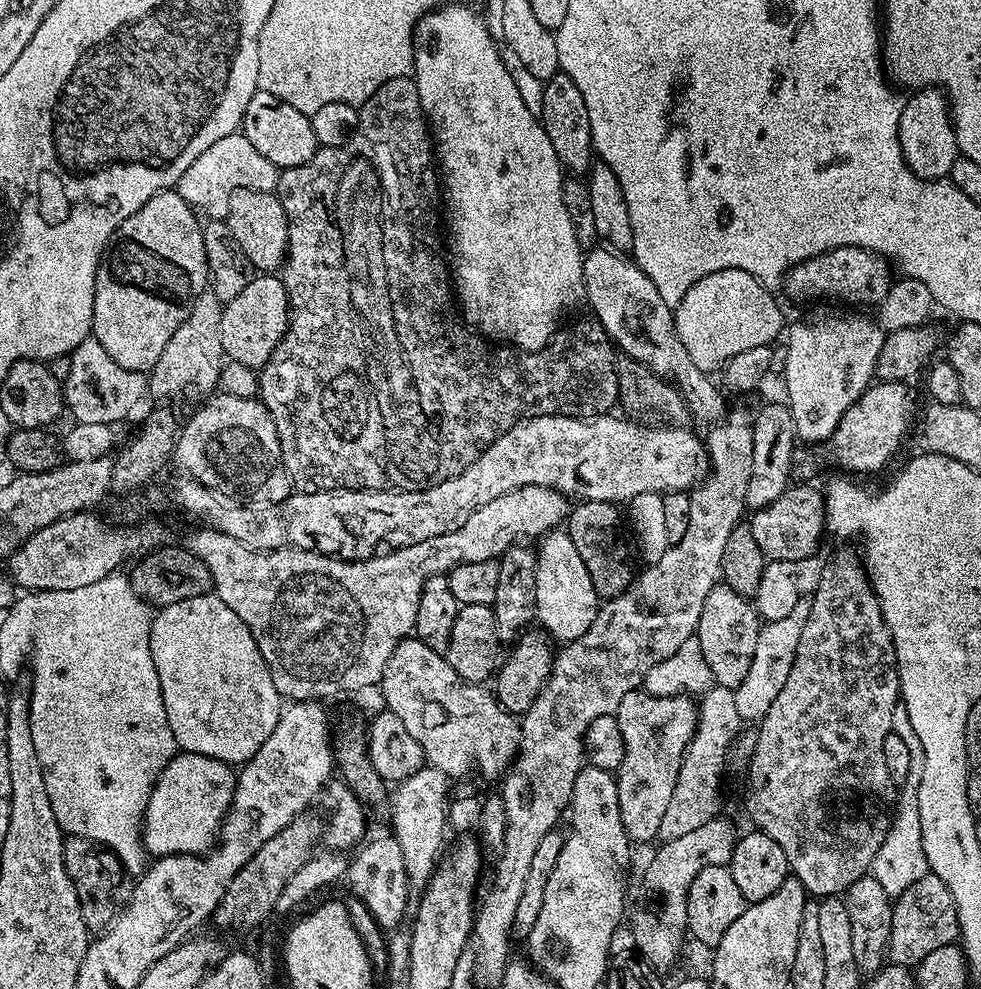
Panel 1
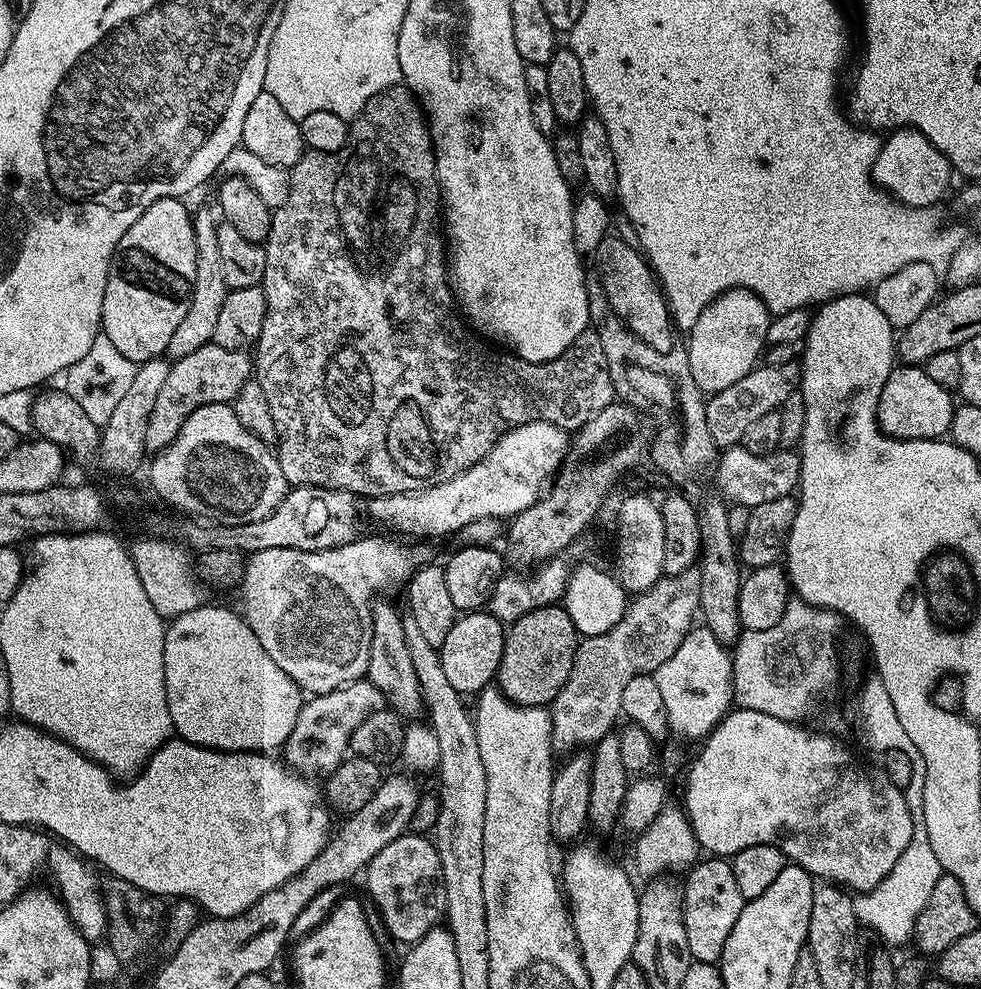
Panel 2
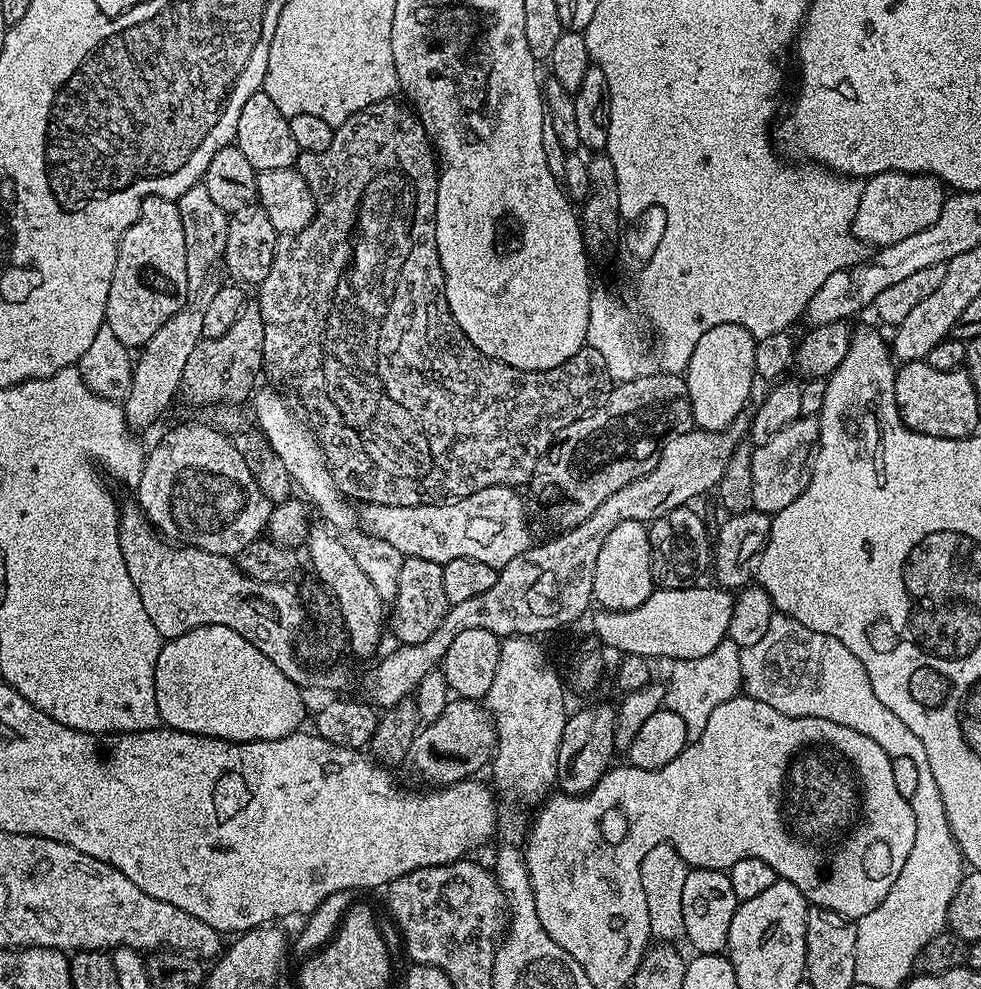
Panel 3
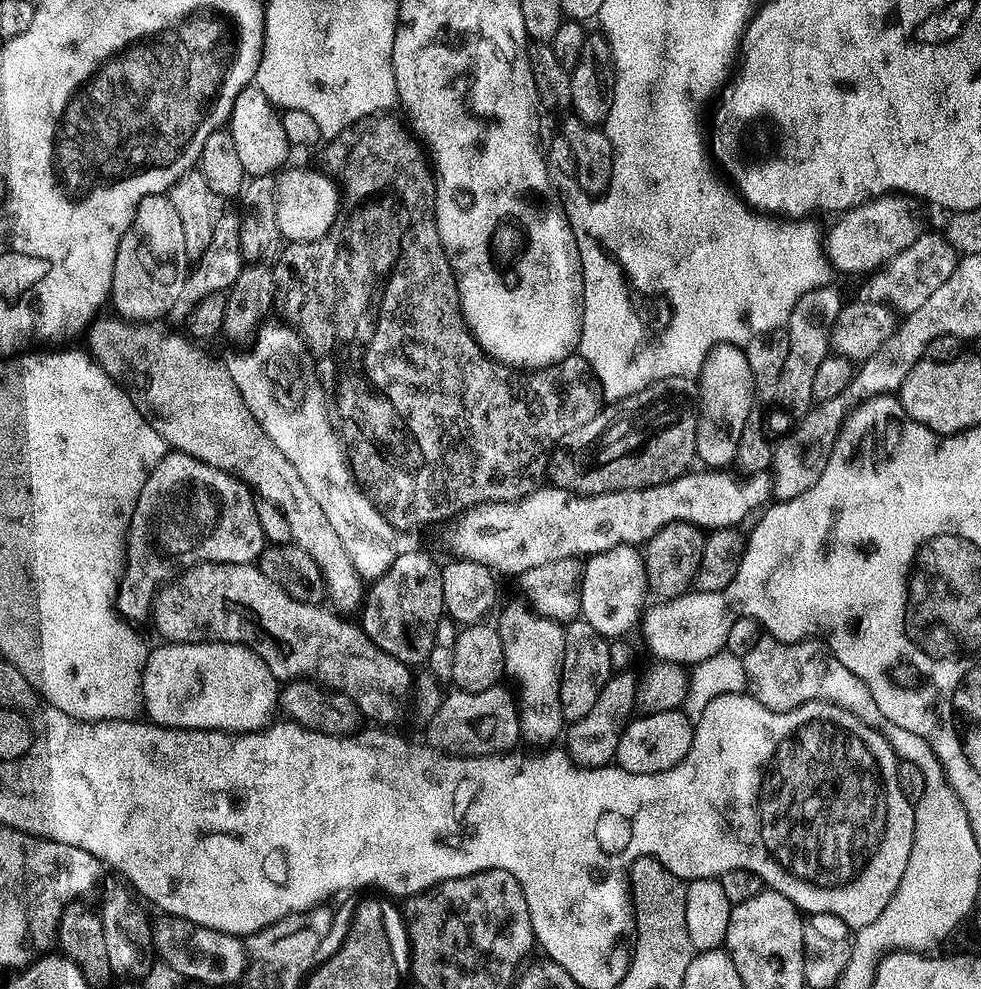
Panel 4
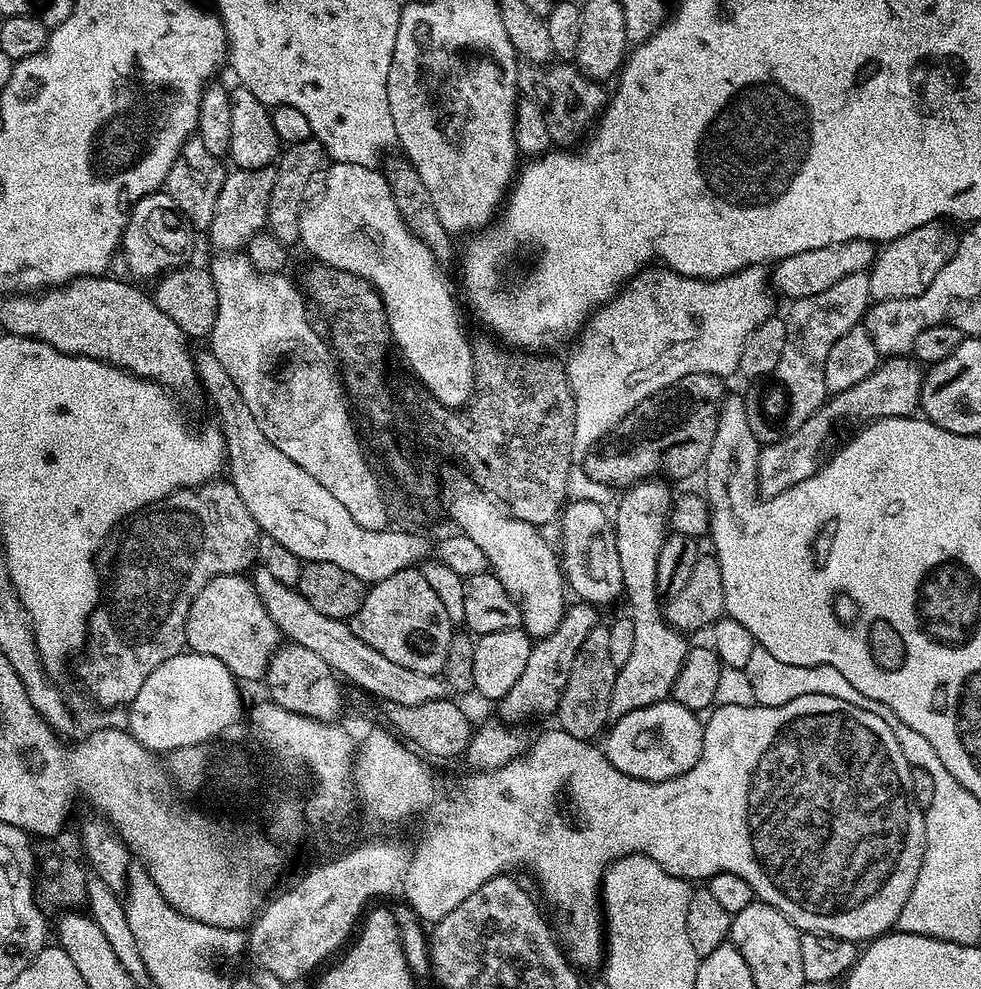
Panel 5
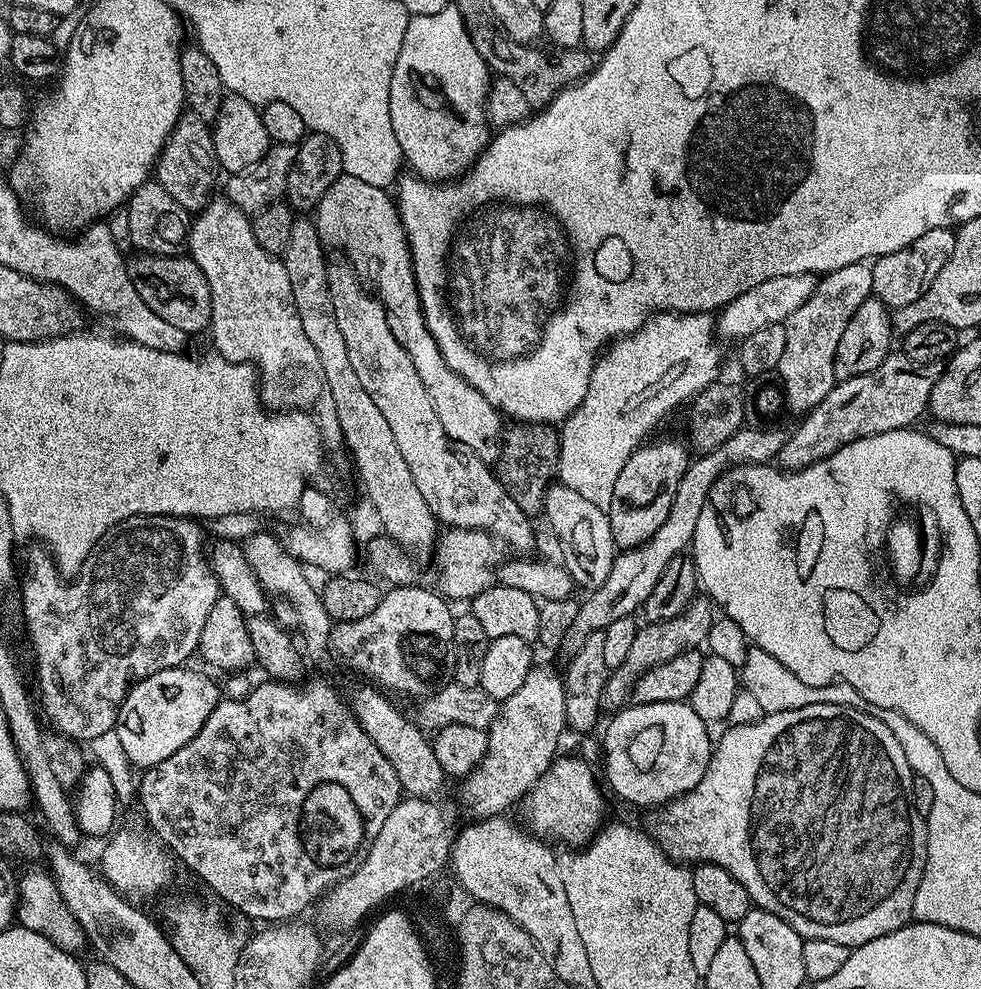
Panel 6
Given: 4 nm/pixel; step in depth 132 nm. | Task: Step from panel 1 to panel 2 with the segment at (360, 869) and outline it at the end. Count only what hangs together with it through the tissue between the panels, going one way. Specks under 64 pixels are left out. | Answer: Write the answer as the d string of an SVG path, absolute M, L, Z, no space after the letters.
M405 834L394 838L390 846L382 846L378 854L368 863L362 873L364 884L368 887L368 896L376 903L380 911L380 920L384 928L403 946L416 944L425 934L434 927L437 927L445 919L446 894L444 893L444 879L440 869L440 859L435 843L424 836L412 836Z

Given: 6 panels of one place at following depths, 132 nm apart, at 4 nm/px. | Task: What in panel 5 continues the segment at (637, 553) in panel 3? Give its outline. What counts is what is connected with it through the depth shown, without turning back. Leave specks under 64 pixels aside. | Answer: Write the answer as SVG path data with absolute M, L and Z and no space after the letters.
M579 498L569 501L561 511L562 550L560 549L561 567L569 589L583 603L593 606L608 604L619 599L623 593L622 570L618 561L616 545L613 541L604 542L594 533L594 512L596 506L589 500Z

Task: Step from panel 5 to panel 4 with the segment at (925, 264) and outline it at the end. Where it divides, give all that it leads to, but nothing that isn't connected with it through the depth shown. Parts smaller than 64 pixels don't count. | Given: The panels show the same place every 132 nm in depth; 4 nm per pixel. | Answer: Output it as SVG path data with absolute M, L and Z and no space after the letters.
M921 231L912 245L867 277L867 299L886 304L900 314L918 310L918 306L923 306L930 299L930 294L934 294L934 290L938 290L938 286L942 286L942 282L946 282L946 278L954 274L957 259L957 250L947 235L939 236L936 232Z

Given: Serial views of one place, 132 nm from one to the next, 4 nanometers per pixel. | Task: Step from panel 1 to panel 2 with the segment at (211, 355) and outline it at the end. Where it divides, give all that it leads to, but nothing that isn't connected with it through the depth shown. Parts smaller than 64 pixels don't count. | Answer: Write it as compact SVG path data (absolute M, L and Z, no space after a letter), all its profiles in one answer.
M204 208L200 213L197 211L192 218L198 270L194 278L194 290L190 298L190 306L186 310L182 322L178 322L178 330L174 330L168 343L167 355L172 360L182 358L186 354L194 354L194 350L198 350L203 344L212 343L214 325L218 322L218 313L222 310L222 302L228 297L230 291L222 278L222 261L218 247L218 226L221 221L218 219L217 213L213 212Z

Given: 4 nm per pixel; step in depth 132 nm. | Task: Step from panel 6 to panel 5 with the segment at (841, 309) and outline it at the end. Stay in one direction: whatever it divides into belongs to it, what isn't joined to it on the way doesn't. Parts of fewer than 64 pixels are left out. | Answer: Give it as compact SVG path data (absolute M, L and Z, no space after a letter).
M859 272L842 278L842 282L834 282L834 286L830 286L830 290L822 290L822 294L791 301L792 309L784 320L786 347L782 350L782 359L774 373L775 379L780 379L780 384L788 395L789 429L802 426L802 422L806 422L806 418L815 414L829 399L826 358L830 354L830 346L834 346L834 342L838 342L842 334L863 321L871 300L868 272Z

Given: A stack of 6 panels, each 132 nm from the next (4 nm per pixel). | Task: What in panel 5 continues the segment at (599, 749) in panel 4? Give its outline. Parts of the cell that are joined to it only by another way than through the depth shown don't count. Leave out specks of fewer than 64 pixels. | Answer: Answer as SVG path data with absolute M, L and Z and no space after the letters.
M649 478L641 480L640 483L631 485L623 493L620 505L616 508L616 536L614 543L618 554L619 565L622 570L623 599L628 599L627 615L632 617L634 622L634 646L630 653L630 658L621 668L616 670L613 689L610 690L608 714L613 721L630 714L630 710L657 704L659 700L669 699L674 682L682 670L684 660L688 657L690 647L689 641L677 632L675 628L668 625L664 619L664 609L662 607L662 597L658 594L658 554L662 550L666 539L666 529L670 524L670 513L674 503L674 492L671 492L665 481L660 478Z

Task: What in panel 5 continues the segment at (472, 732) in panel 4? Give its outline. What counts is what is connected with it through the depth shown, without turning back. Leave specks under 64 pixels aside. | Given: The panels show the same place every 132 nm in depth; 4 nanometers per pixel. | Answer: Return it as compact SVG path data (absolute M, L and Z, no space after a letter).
M583 602L574 604L573 608L571 605L565 611L562 622L549 636L533 643L532 653L526 661L526 670L522 670L518 682L514 682L512 689L498 701L501 721L520 726L523 725L523 720L528 720L531 716L540 716L543 712L555 713L559 699L562 698L563 687L566 686L567 675L570 674L571 662L586 636L598 625L597 609L593 605Z

